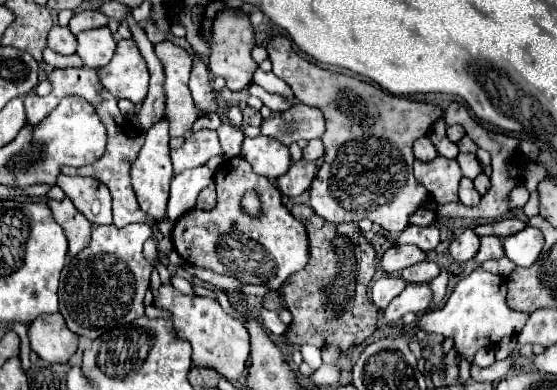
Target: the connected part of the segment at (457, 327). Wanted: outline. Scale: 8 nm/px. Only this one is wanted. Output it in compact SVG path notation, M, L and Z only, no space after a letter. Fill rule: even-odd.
M477 269L459 279L445 305L439 311L425 313L417 321L417 327L429 333L441 333L445 337L453 337L457 351L465 355L467 361L473 361L475 351L479 347L485 347L485 339L489 345L497 345L507 335L519 335L529 317L527 313L519 313L507 307L507 290L507 279Z

